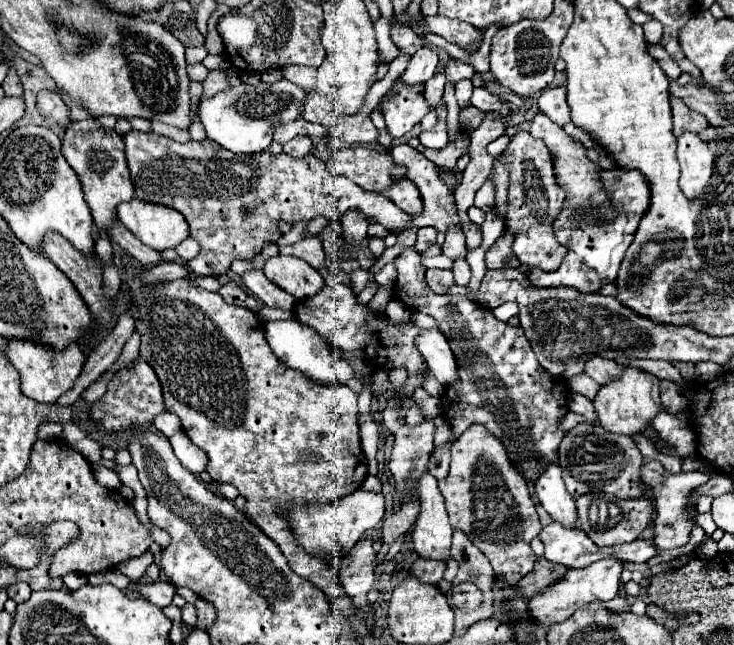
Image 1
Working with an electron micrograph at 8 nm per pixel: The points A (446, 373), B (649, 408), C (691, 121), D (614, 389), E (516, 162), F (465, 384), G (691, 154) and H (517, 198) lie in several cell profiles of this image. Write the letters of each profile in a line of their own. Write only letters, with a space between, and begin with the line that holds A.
A
B D
C
E H
F
G

